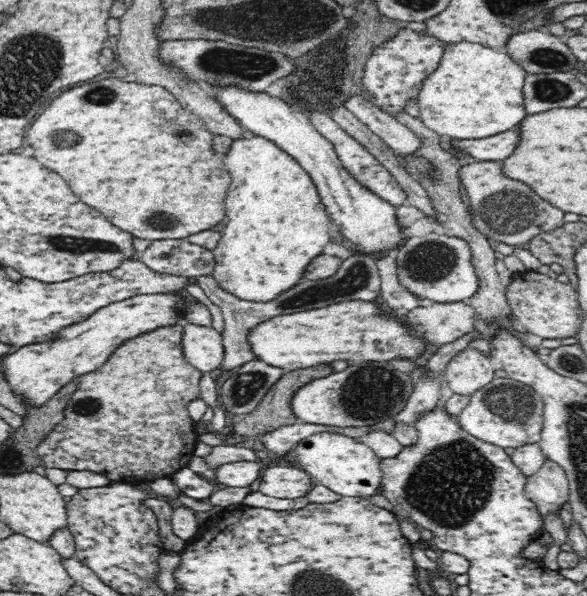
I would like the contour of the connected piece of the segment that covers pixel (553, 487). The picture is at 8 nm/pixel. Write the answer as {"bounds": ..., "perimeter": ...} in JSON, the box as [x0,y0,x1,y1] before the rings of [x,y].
{"bounds":[524,459,569,525],"perimeter":[[[547,459],[538,473],[527,477],[524,496],[536,504],[543,525],[546,517],[560,515],[569,499],[569,482],[565,471]]]}

